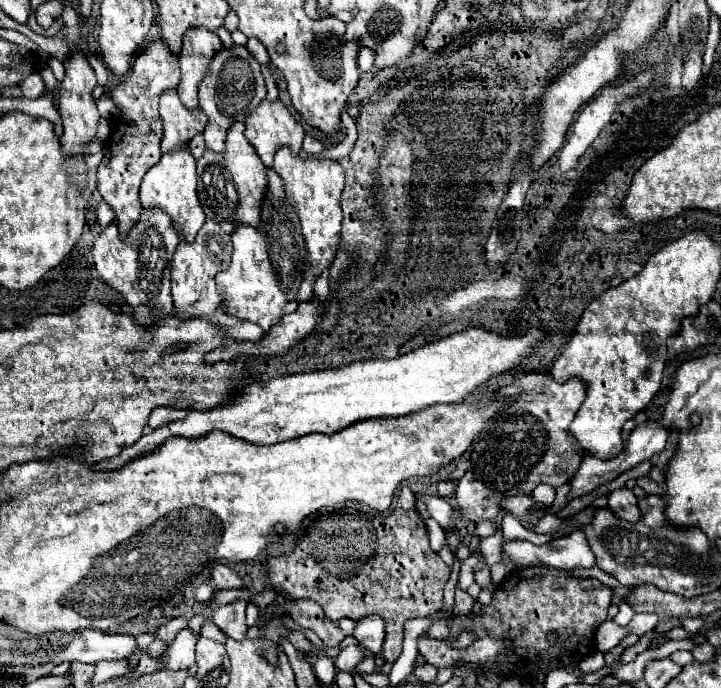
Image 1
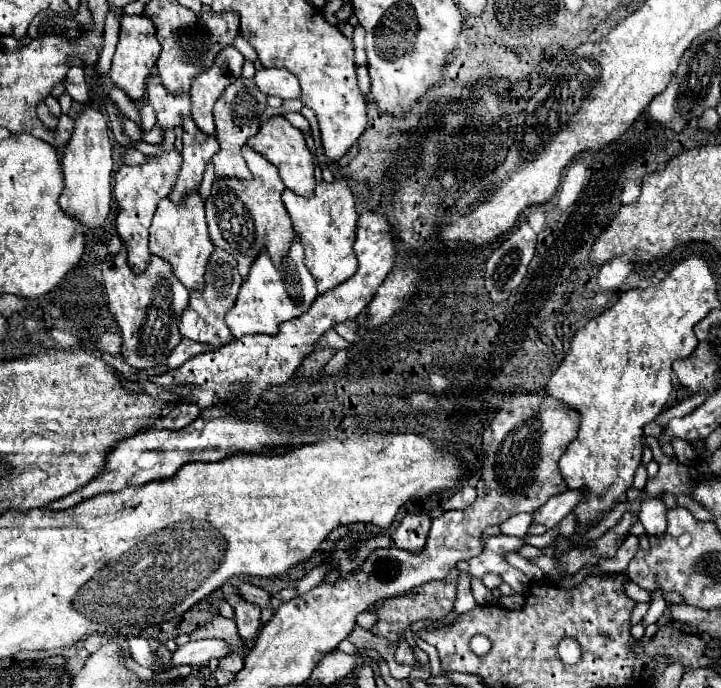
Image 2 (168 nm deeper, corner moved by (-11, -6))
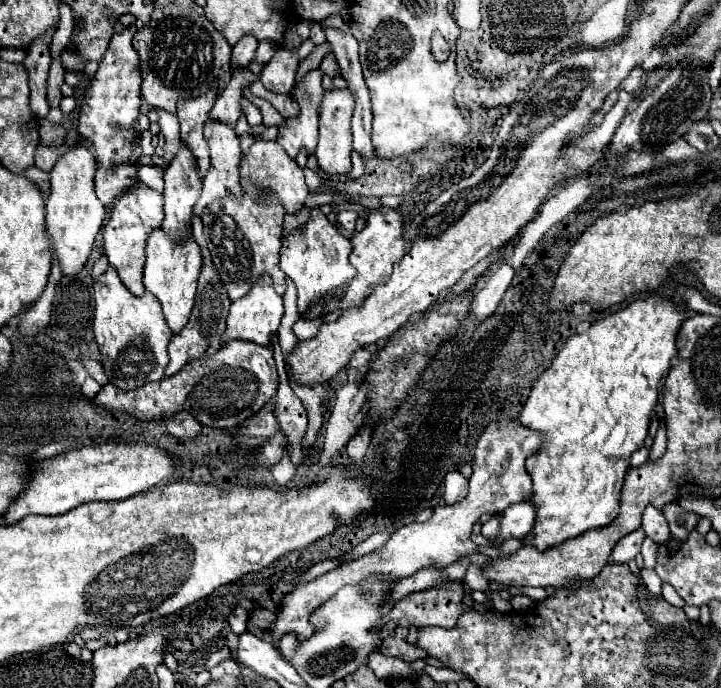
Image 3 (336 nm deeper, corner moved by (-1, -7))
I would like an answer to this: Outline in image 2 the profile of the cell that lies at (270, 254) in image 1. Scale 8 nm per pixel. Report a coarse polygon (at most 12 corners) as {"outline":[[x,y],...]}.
{"outline":[[295,233],[275,265],[261,251],[225,323],[275,335],[317,297]]}

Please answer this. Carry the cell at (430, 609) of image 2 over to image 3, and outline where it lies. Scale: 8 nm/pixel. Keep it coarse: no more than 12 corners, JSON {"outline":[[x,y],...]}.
{"outline":[[459,584],[413,592],[385,620],[453,628],[469,610]]}

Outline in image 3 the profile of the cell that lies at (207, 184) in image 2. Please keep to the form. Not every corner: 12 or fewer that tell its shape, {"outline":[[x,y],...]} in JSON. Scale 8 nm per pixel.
{"outline":[[203,224],[192,235],[205,254],[189,324],[169,344],[165,376],[219,348],[229,298],[213,268]]}

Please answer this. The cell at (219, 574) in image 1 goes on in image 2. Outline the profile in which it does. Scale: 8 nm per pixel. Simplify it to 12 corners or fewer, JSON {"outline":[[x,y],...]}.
{"outline":[[239,583],[241,599],[269,607],[271,597],[251,583]]}

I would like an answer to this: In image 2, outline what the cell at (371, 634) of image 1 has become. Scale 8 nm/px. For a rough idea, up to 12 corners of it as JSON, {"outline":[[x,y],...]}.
{"outline":[[401,637],[395,649],[397,663],[415,663],[415,655]]}

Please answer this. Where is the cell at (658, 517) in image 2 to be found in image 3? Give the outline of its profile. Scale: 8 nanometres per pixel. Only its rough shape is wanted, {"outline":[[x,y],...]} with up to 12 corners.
{"outline":[[645,508],[643,530],[657,544],[671,532],[663,512]]}

